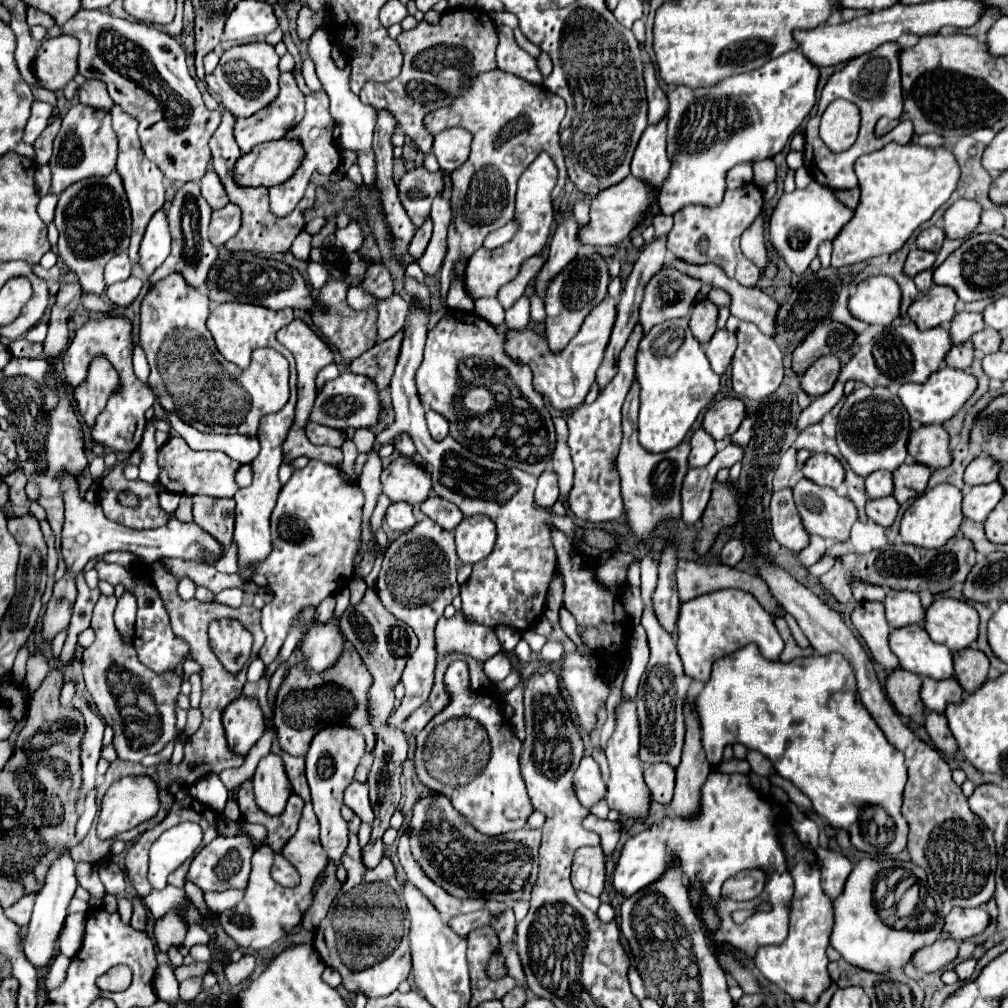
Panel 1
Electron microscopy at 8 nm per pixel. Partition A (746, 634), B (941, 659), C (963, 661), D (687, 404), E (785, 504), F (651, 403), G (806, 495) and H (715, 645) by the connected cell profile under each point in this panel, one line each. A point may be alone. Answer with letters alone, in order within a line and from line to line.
A H
B
C
D F
E
G

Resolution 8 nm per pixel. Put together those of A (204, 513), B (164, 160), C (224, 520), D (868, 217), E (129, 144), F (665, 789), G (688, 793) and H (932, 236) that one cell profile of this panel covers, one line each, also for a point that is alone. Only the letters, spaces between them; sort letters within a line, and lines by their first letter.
A C
B
D
E
F
G
H

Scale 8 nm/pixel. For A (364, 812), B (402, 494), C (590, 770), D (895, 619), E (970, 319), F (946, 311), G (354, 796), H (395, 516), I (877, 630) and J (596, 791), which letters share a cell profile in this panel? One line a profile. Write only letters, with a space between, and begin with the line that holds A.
A G
B
C J
D
E
F
H
I

